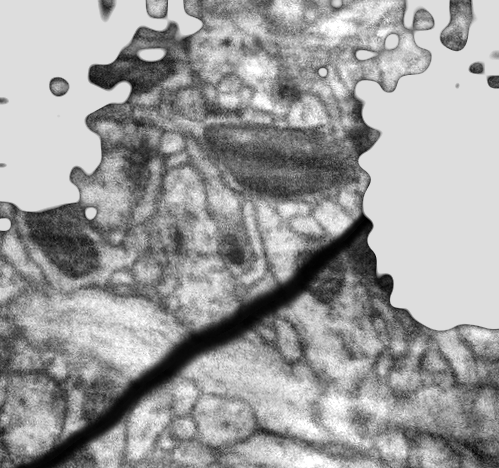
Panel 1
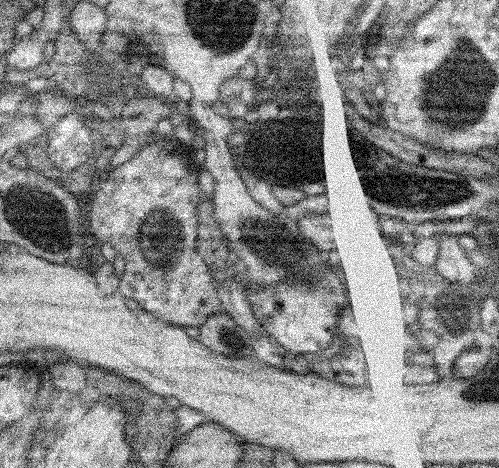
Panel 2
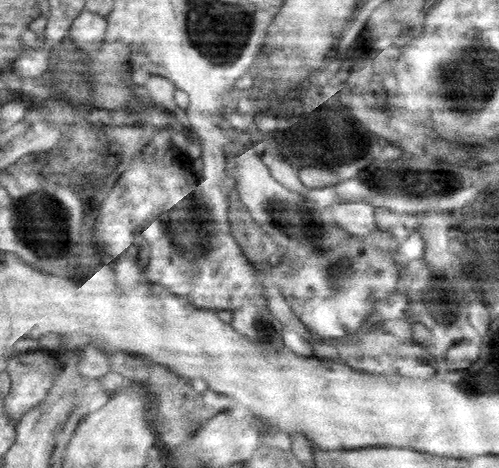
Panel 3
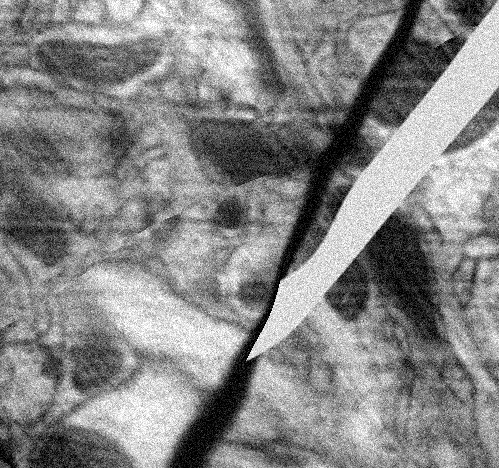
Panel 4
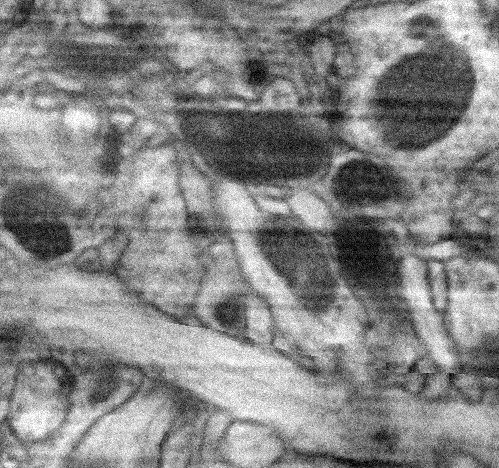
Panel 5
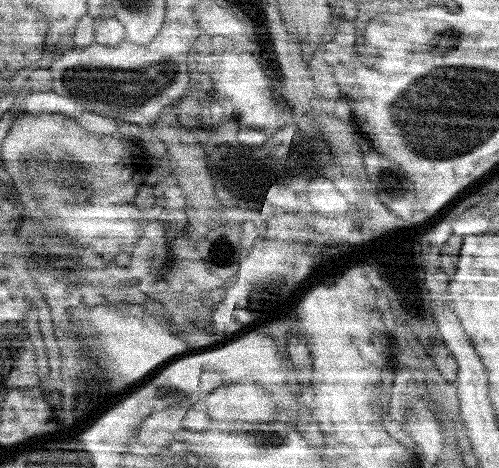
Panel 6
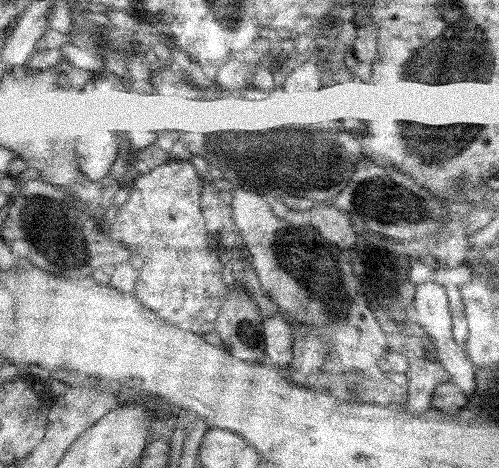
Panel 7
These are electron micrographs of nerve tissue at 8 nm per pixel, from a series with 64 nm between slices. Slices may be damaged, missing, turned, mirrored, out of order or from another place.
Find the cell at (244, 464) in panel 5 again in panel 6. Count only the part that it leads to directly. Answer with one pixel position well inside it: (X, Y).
(242, 400)

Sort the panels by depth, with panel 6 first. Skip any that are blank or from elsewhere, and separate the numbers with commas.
6, 4, 1, 5, 7, 2, 3

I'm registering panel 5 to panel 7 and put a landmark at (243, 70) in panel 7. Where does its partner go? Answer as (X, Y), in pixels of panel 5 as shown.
(223, 81)

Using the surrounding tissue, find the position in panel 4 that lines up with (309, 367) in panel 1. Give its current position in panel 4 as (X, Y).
(339, 384)

